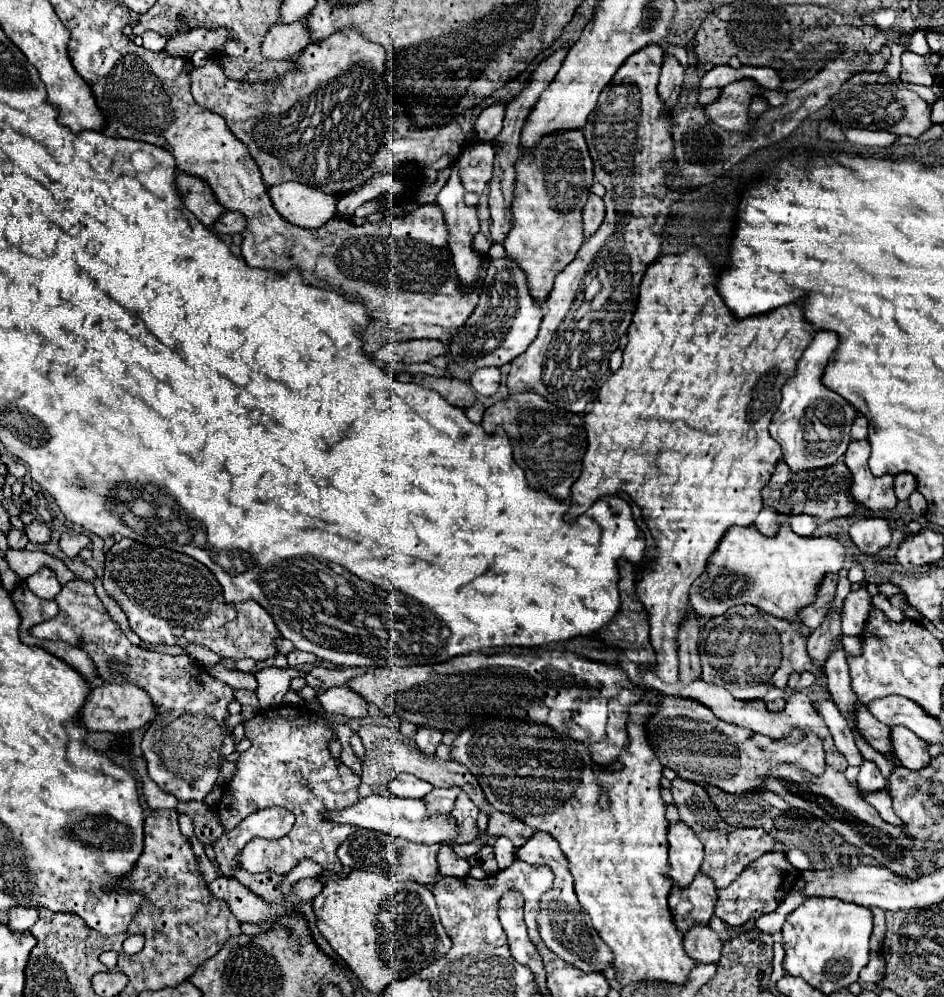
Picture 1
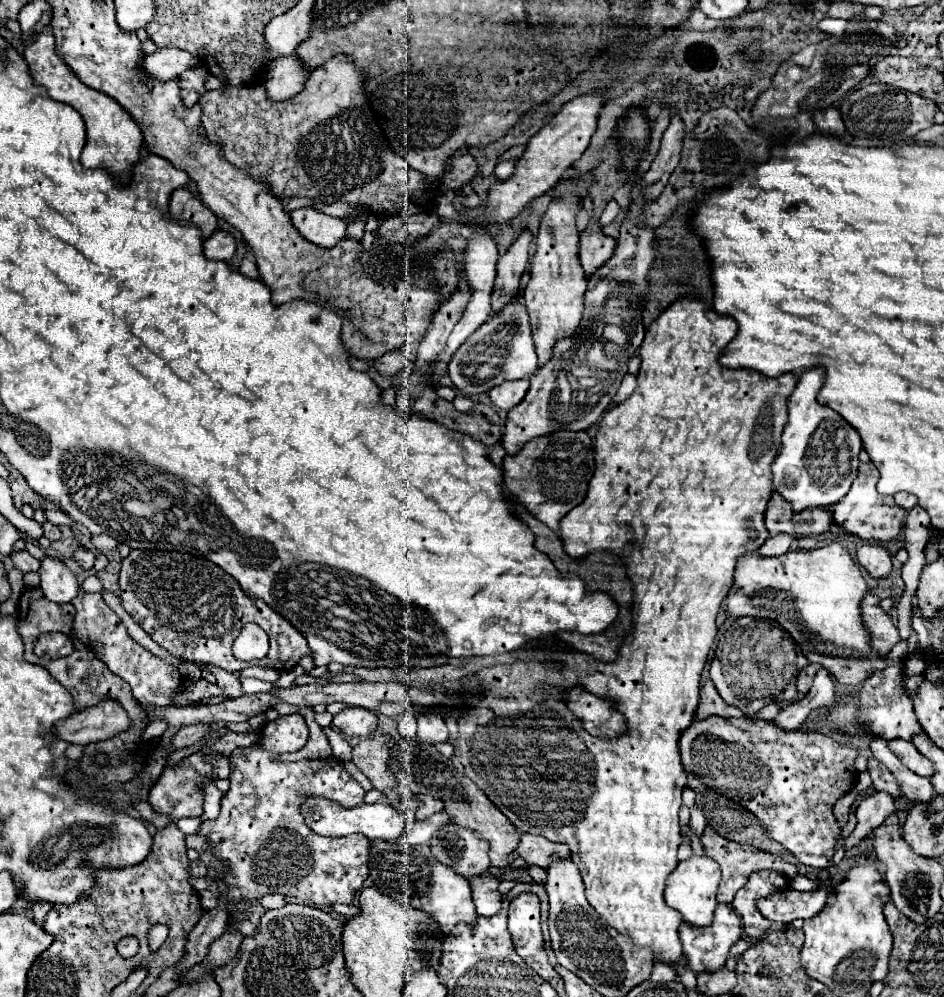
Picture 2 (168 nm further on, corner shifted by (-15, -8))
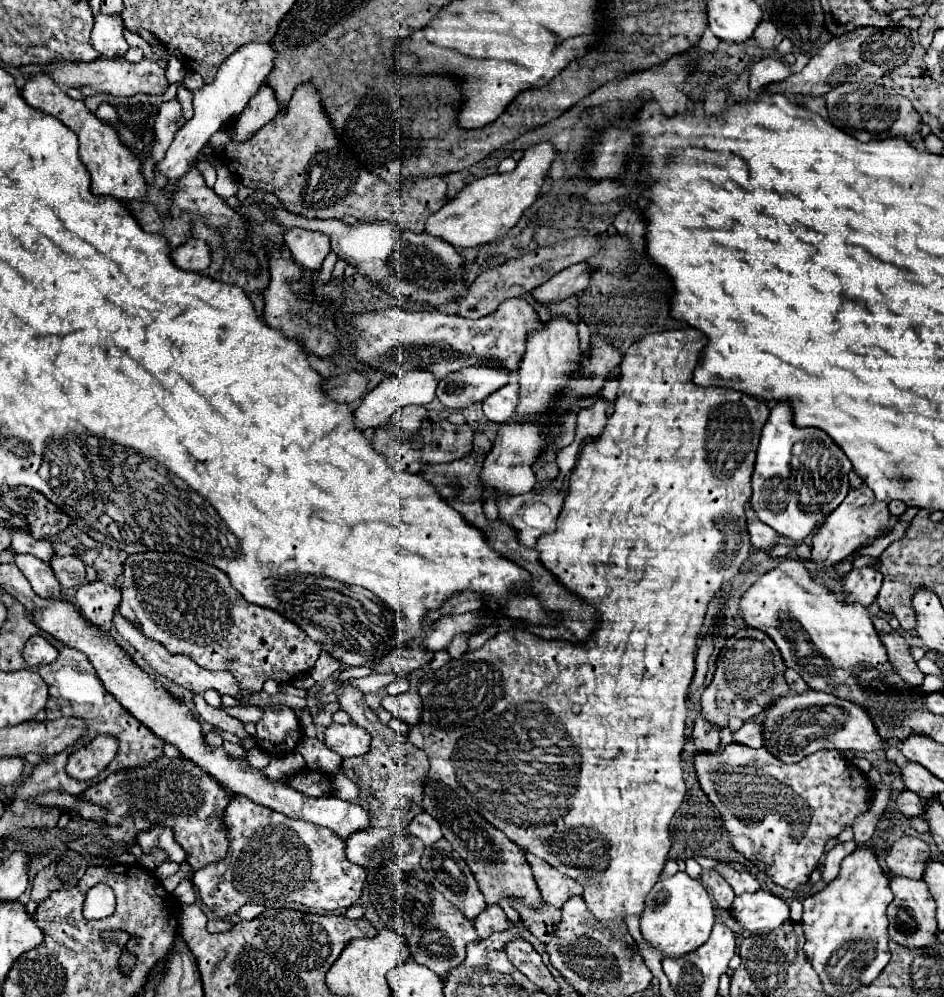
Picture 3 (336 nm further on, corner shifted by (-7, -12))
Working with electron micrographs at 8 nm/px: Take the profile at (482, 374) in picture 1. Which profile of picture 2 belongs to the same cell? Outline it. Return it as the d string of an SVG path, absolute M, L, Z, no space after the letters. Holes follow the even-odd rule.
M520 378L516 382L504 382L498 388L492 388L488 394L490 394L490 400L492 400L494 406L508 412L508 410L512 410L516 404L520 404L524 400L528 388L530 388L530 380Z

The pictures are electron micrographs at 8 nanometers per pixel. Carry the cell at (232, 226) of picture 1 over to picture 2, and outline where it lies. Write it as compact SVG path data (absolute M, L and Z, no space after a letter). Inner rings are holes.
M216 230L212 234L212 238L204 240L204 258L208 258L208 260L228 262L232 258L234 250L236 250L234 238L224 230Z

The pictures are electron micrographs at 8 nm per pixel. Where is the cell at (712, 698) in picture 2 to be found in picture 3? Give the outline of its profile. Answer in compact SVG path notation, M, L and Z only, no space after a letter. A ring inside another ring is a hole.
M698 714L692 730L692 738L698 752L714 752L720 742L720 728L712 726L702 714Z

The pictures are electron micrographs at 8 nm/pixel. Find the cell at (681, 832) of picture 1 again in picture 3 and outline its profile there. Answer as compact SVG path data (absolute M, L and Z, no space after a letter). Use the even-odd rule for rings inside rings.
M676 872L674 876L668 876L652 888L646 900L644 916L640 918L640 930L642 936L656 948L664 952L664 956L684 956L692 950L696 950L700 944L704 944L710 936L714 924L714 906L712 900L702 886L700 880L690 878L686 872Z

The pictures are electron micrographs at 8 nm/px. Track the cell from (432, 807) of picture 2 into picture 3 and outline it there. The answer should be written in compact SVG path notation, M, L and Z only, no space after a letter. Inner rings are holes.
M420 812L412 822L410 822L410 832L418 836L426 846L434 844L436 840L442 838L442 830L438 820L434 820L428 812Z

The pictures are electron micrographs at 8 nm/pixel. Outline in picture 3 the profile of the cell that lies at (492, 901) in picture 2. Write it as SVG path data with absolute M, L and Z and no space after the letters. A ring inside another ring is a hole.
M490 904L486 906L476 918L474 918L474 928L478 932L480 938L484 936L490 936L492 932L496 930L506 930L508 928L508 922L506 922L506 914L500 906L496 904Z

